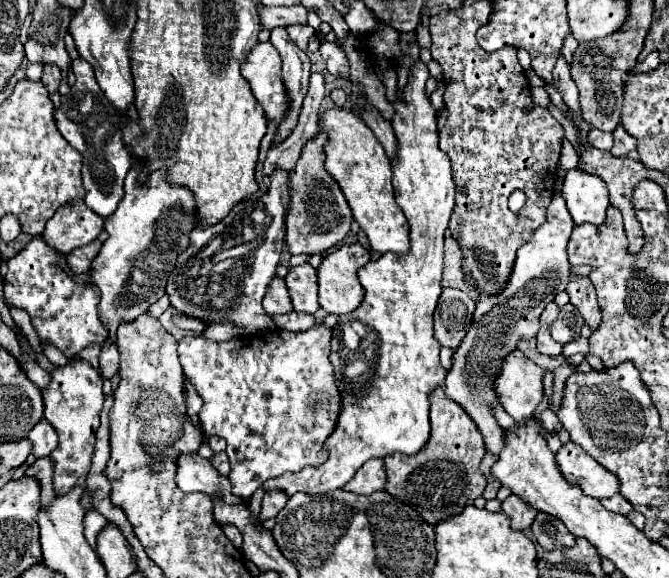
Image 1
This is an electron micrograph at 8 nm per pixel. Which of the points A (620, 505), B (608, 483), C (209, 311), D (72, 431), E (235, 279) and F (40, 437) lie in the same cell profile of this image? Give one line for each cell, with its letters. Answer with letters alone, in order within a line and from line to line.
A
B
C E
D
F

